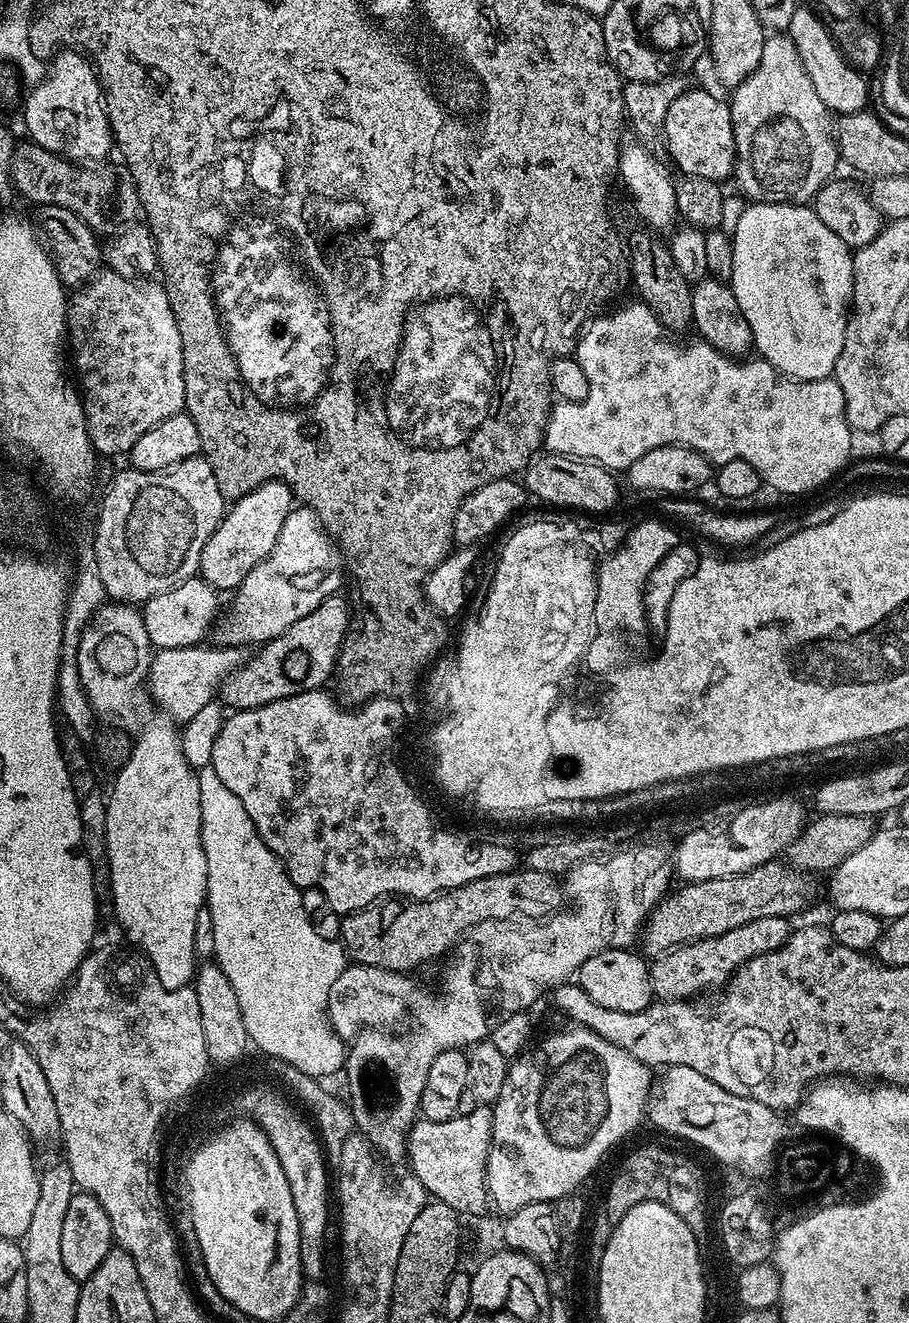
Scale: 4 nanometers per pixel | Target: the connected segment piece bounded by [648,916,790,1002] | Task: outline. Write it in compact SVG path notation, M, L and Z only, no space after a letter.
M782 916L758 918L746 926L734 926L734 930L726 930L726 934L718 934L714 938L696 940L693 944L681 944L680 947L664 953L651 961L648 973L652 995L657 1001L685 1000L691 1001L699 992L707 988L720 990L727 985L747 960L761 956L767 952L776 952L790 935L789 921Z

